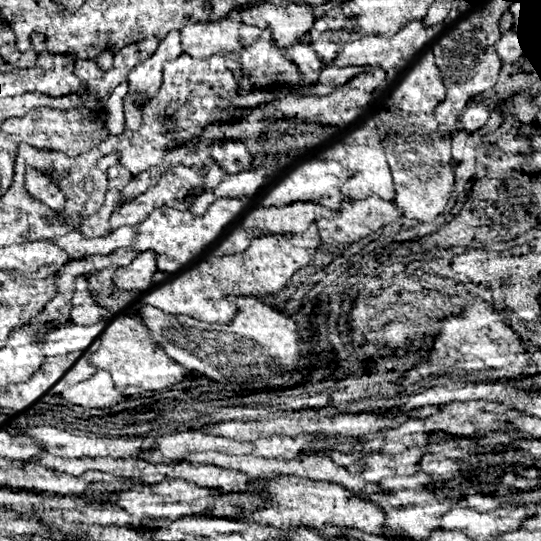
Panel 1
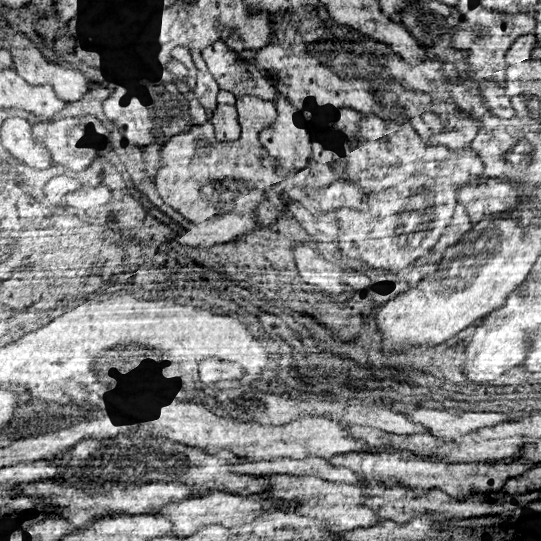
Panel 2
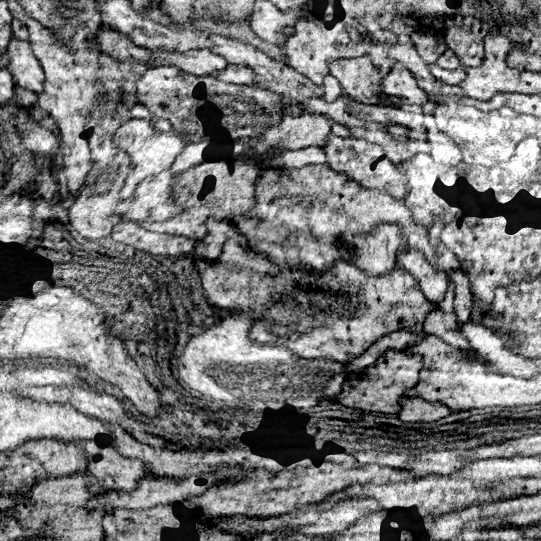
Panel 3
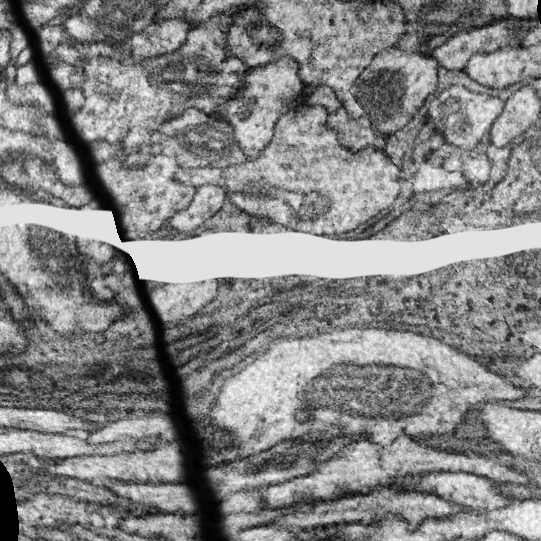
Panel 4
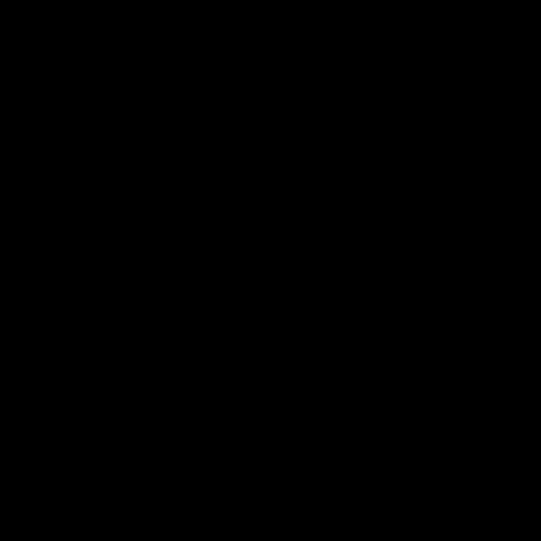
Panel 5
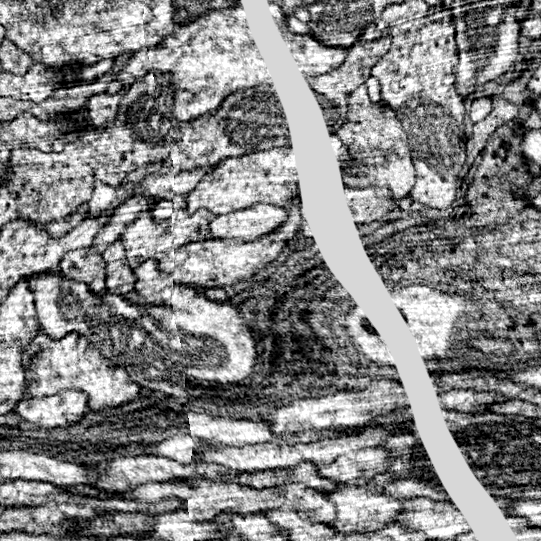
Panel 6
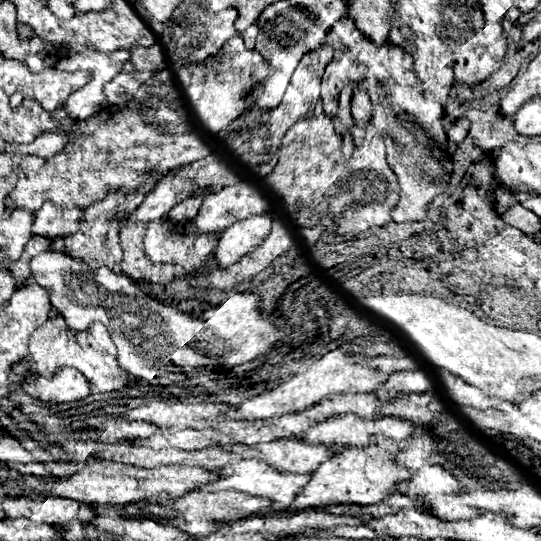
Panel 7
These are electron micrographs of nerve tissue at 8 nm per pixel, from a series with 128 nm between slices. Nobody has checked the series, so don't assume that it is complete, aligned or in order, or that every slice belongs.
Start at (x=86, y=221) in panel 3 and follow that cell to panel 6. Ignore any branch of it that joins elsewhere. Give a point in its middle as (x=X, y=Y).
(x=416, y=72)

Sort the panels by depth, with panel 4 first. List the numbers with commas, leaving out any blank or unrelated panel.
4, 2, 7, 6, 1, 3

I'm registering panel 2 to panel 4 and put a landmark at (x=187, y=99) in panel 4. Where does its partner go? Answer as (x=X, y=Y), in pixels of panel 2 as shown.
(x=350, y=82)

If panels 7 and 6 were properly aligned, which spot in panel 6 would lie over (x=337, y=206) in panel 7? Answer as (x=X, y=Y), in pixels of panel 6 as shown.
(x=367, y=180)

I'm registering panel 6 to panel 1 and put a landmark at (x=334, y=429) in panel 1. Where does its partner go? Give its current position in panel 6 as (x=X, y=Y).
(x=333, y=434)

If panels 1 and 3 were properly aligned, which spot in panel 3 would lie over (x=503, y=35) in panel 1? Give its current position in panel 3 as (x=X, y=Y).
(x=25, y=44)

